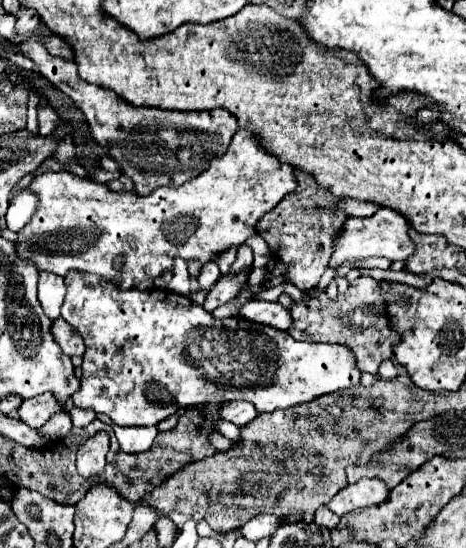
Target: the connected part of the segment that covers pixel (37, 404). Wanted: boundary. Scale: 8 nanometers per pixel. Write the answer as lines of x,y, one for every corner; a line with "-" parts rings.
45,392
41,396
23,400
21,408
19,408
19,416
25,424
29,424
31,428
39,428
43,426
53,414
63,412
65,408
61,408
61,404
57,404
57,400
53,400
51,392

